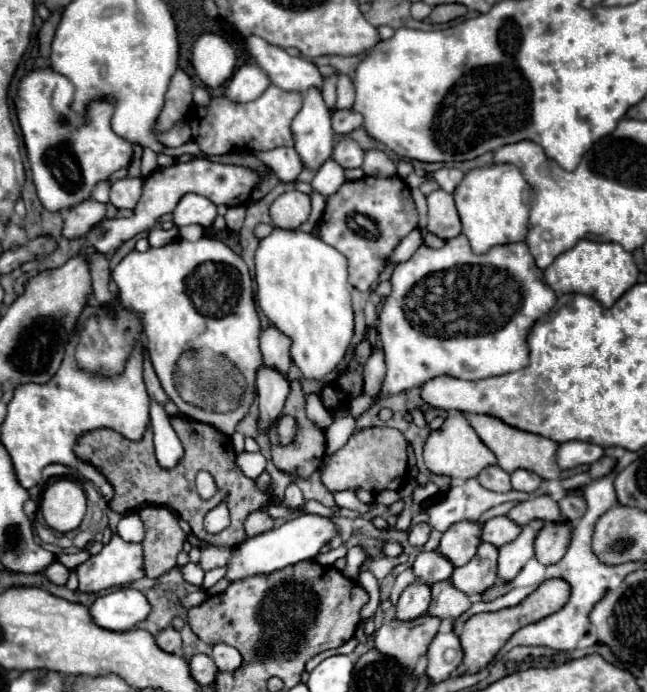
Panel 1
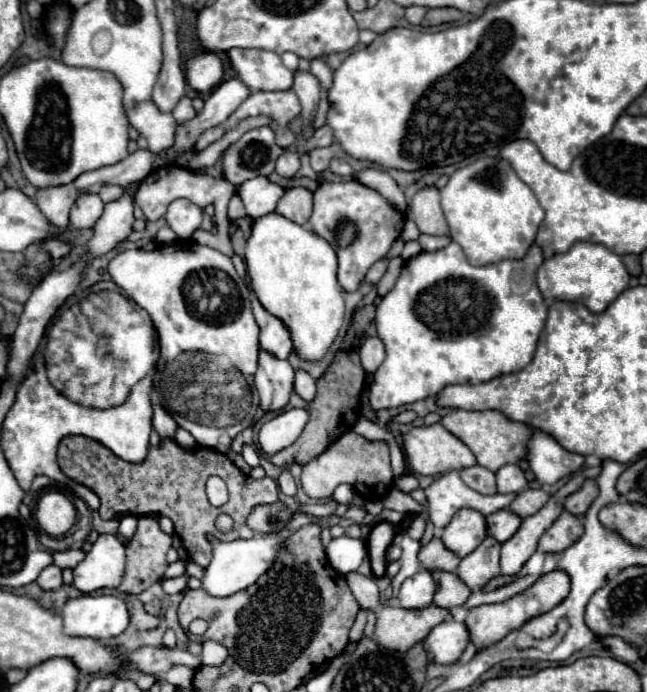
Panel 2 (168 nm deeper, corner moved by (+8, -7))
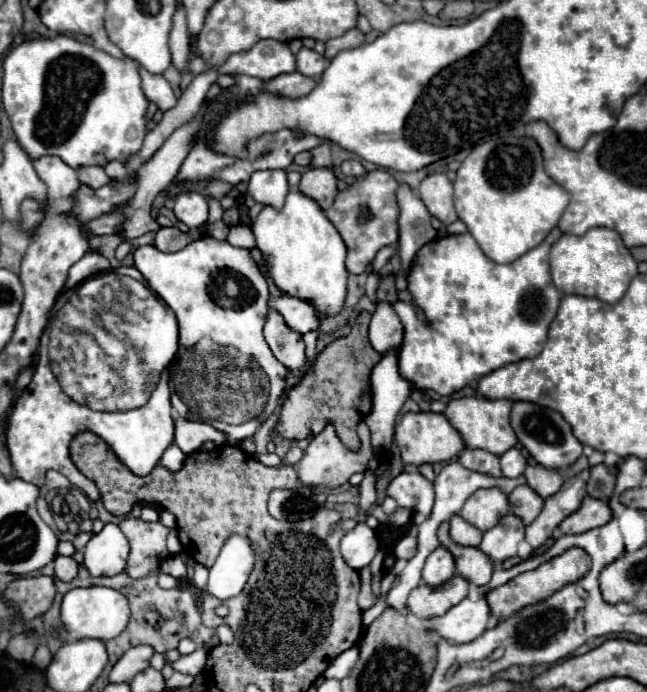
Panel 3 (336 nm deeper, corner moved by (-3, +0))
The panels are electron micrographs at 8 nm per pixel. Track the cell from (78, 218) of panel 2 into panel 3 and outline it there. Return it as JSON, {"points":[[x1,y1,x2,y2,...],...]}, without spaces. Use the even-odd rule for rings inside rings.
{"points":[[79,166,77,174,79,174,79,180,91,188,101,188,103,184,109,182,109,176,101,166]]}

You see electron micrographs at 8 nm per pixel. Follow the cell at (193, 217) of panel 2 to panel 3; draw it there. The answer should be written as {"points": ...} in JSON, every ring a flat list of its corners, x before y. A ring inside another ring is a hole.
{"points":[[181,192,173,200,173,212,179,222,189,228,197,228,207,222,207,200,199,192]]}

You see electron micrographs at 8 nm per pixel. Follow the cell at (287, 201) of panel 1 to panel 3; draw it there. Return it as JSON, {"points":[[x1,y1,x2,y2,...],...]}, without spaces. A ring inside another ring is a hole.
{"points":[[311,168,301,176,299,190,317,200,323,210,329,210,337,196,337,176,331,168]]}

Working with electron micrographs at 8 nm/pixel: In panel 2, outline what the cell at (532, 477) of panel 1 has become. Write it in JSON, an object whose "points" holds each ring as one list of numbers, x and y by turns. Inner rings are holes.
{"points":[[504,465,496,471,496,483,498,493,522,493,528,489,528,481,524,477,524,471,518,465]]}

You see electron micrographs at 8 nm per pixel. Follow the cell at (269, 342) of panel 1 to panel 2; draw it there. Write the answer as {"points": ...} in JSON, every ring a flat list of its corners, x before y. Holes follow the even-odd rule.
{"points":[[252,293,252,309,254,309,256,323,260,327,260,349,266,353,272,353,274,357,288,359,288,355,292,353,292,339,290,339,286,325,280,319,276,319,274,315,270,315,258,303,254,293]]}

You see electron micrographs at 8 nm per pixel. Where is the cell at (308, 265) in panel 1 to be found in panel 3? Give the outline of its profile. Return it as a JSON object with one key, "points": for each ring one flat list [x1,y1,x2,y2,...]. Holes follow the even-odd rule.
{"points":[[291,190,281,210,263,206,251,230,255,234,257,248,267,256,271,278,279,290,289,296,309,300,321,314,335,314,343,308,347,294,347,248,313,198,307,198,299,190]]}

